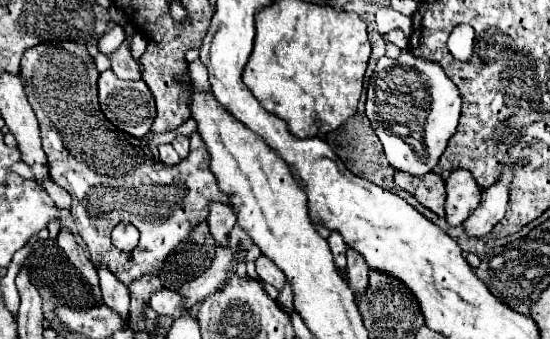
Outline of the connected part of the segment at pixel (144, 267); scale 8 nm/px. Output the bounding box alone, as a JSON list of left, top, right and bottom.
[20,42,228,284]

